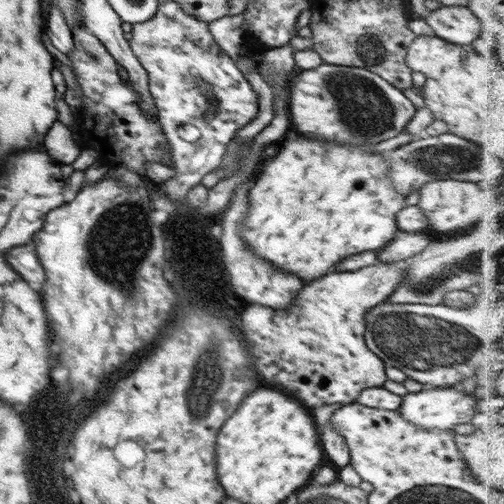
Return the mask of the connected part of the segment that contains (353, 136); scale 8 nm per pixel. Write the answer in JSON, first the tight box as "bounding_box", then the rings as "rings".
{"bounding_box":[288,64,417,145],"rings":[[[322,64],[316,69],[304,70],[298,74],[297,82],[296,76],[288,81],[288,90],[291,128],[312,138],[336,140],[342,144],[373,145],[394,138],[405,130],[417,109],[398,87],[368,69],[352,66]]]}

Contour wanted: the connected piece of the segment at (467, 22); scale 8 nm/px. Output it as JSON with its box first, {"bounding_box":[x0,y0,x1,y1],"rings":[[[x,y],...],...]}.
{"bounding_box":[424,6,483,45],"rings":[[[443,6],[438,8],[438,10],[430,11],[424,17],[424,20],[434,31],[434,36],[442,38],[445,41],[450,41],[450,43],[455,45],[470,45],[473,40],[483,35],[482,22],[468,7]]]}

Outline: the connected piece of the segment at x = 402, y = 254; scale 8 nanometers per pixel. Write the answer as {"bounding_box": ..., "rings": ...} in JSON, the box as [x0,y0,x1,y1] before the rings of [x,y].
{"bounding_box":[377,232,431,263],"rings":[[[402,232],[377,254],[377,260],[387,263],[406,262],[410,257],[422,252],[431,242],[430,237],[424,232]]]}

